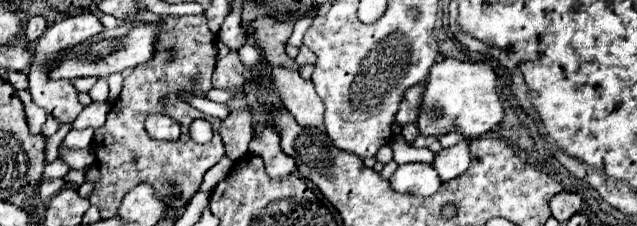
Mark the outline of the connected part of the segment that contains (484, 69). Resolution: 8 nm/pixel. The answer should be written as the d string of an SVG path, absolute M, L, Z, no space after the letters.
M444 58L442 62L436 62L430 68L430 78L424 92L424 106L420 112L420 120L416 122L420 132L426 136L460 132L470 140L486 136L504 120L504 106L496 82L498 76L488 64L472 64L456 58Z

